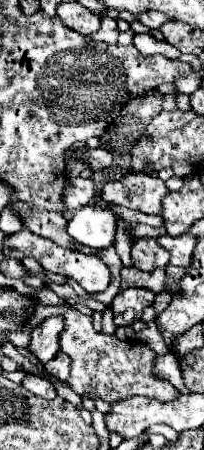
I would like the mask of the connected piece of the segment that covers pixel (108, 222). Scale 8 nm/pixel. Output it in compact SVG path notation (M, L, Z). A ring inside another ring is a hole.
M87 204L79 210L75 210L73 218L67 222L67 234L83 246L101 250L109 248L115 240L117 230L117 218L111 210Z

